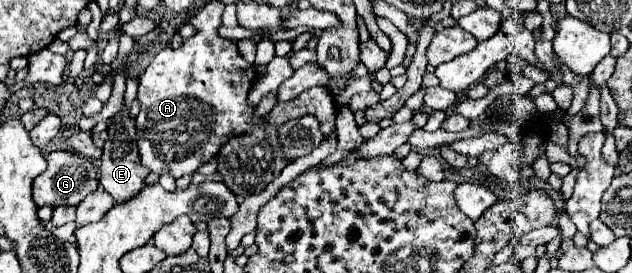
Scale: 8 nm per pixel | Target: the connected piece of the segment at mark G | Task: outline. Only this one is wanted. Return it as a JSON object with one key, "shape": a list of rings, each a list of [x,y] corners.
{"shape":[[[52,151],[48,153],[46,161],[48,161],[48,169],[42,175],[38,175],[32,183],[32,199],[38,207],[78,205],[86,195],[96,191],[98,177],[96,177],[96,167],[90,159],[78,157],[76,153],[70,153],[70,151]]]}

